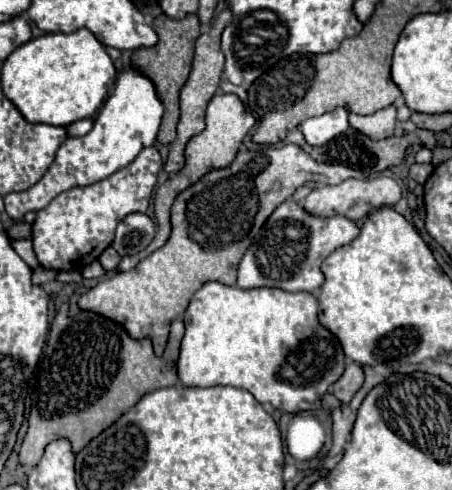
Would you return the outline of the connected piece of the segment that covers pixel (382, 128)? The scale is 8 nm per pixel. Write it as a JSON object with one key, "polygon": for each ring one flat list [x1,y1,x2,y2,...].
{"polygon":[[394,106,382,108,370,116,350,114,350,126,372,140,382,140,382,138,392,136,394,124,396,124,396,108]]}

